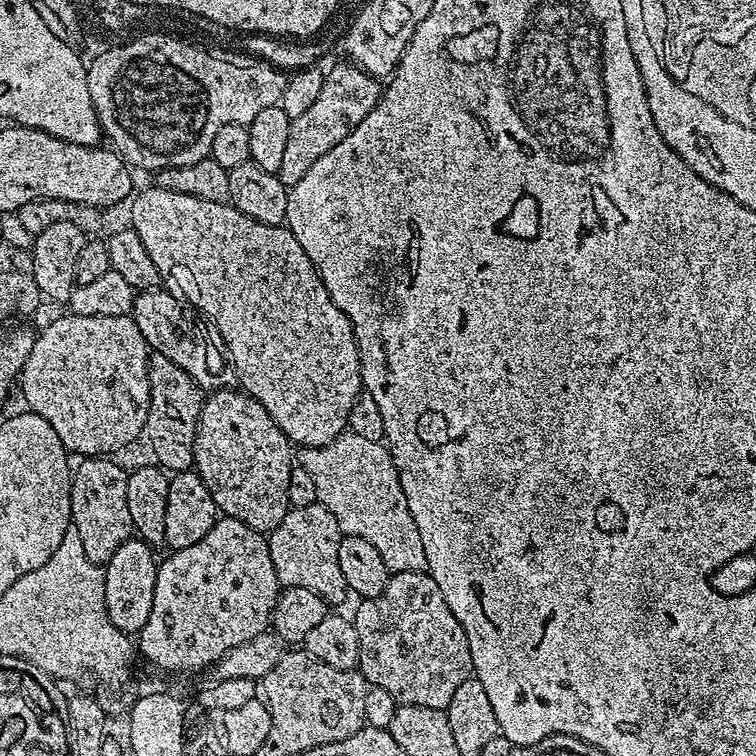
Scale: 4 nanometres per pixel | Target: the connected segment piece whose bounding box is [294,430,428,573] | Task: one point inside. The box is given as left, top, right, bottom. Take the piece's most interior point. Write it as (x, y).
(356, 479)

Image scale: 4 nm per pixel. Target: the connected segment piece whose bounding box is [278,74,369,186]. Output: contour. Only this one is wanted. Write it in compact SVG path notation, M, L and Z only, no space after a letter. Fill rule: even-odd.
M332 74L325 75L322 94L318 94L317 100L299 118L292 120L290 139L286 142L286 150L282 157L282 170L278 174L285 186L298 183L302 174L306 174L306 170L315 160L322 158L322 154L334 150L334 146L338 146L338 142L342 142L342 138L349 136L354 126L358 126L358 122L366 118L369 110L367 103L339 104L336 101L339 92L340 88Z

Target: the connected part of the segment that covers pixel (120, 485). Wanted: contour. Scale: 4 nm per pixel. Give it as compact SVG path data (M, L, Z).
M84 458L79 461L80 465L75 465L74 475L72 477L72 523L71 527L78 530L78 538L82 538L82 546L86 549L86 558L90 558L90 562L101 566L110 562L110 558L114 558L114 550L118 550L118 546L122 546L122 542L133 539L134 529L132 527L132 519L130 518L130 505L126 503L126 482L128 481L128 472L120 464L115 464L112 458Z

